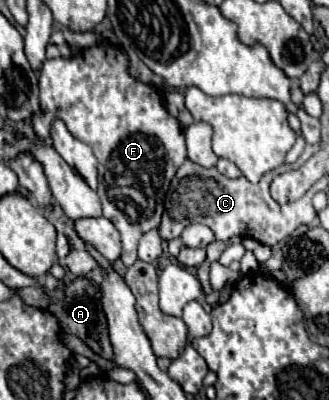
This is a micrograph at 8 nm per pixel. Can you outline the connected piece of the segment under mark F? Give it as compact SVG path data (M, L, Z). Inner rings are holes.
M97 45L87 49L87 57L81 55L71 59L47 59L39 73L39 107L41 117L33 115L31 119L37 137L49 137L49 127L53 119L59 117L61 121L65 121L71 135L93 149L93 155L99 161L97 195L103 203L103 217L111 219L111 223L117 227L123 243L121 261L125 263L125 267L131 267L137 261L137 243L141 235L151 229L159 229L161 215L165 211L163 201L167 195L167 187L175 171L187 159L185 137L179 123L165 111L163 99L153 87L129 75L125 51L111 45Z

